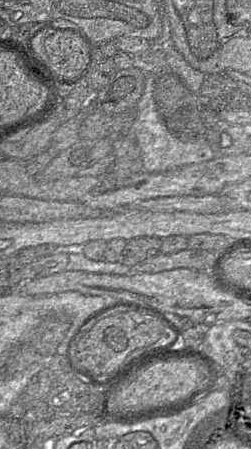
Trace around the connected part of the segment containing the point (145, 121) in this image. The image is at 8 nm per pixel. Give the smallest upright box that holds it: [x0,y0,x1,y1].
[131,74,215,173]

